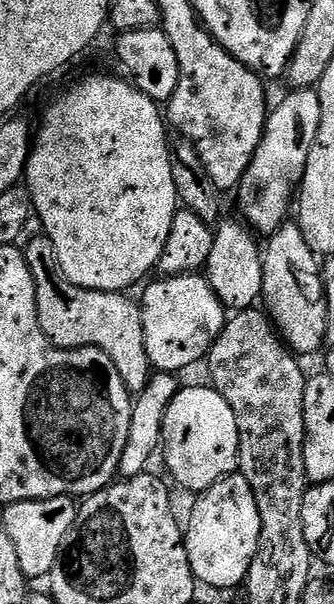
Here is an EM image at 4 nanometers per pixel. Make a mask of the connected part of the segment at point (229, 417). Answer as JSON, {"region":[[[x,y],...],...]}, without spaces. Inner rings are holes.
{"region":[[[212,385],[189,386],[178,389],[177,395],[165,409],[165,419],[161,425],[160,449],[165,450],[165,466],[169,469],[168,477],[174,483],[178,482],[185,490],[204,492],[219,480],[238,469],[237,453],[239,452],[239,428],[235,424],[235,412],[231,412],[231,404],[219,396]]]}

